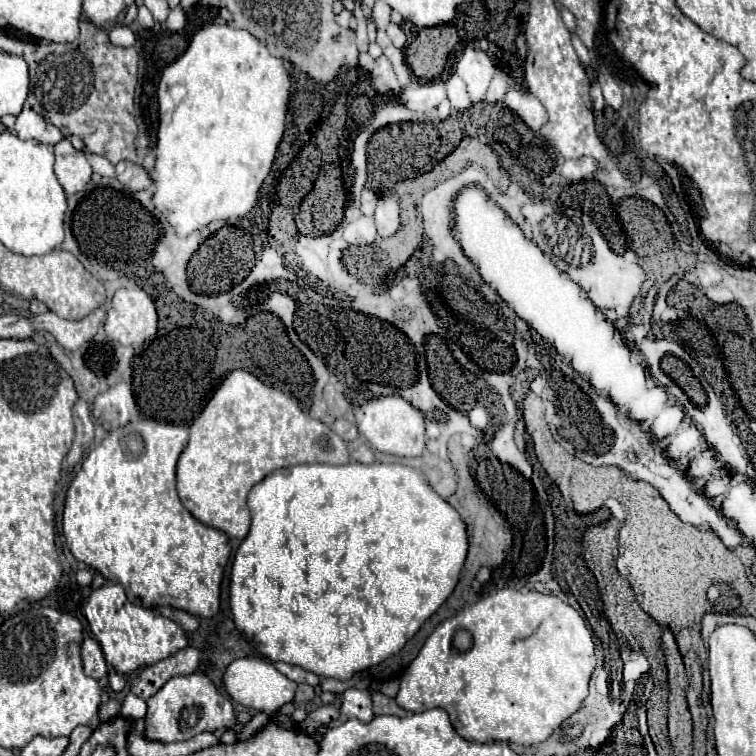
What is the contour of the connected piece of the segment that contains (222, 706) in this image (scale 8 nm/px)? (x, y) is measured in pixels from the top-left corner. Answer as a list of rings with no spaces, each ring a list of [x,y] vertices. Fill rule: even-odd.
[[[196,671],[194,675],[172,677],[156,695],[148,699],[148,711],[144,717],[144,735],[150,741],[160,743],[176,743],[188,741],[204,731],[218,731],[236,727],[236,715],[232,703],[226,695],[222,695],[216,685],[202,673]]]

